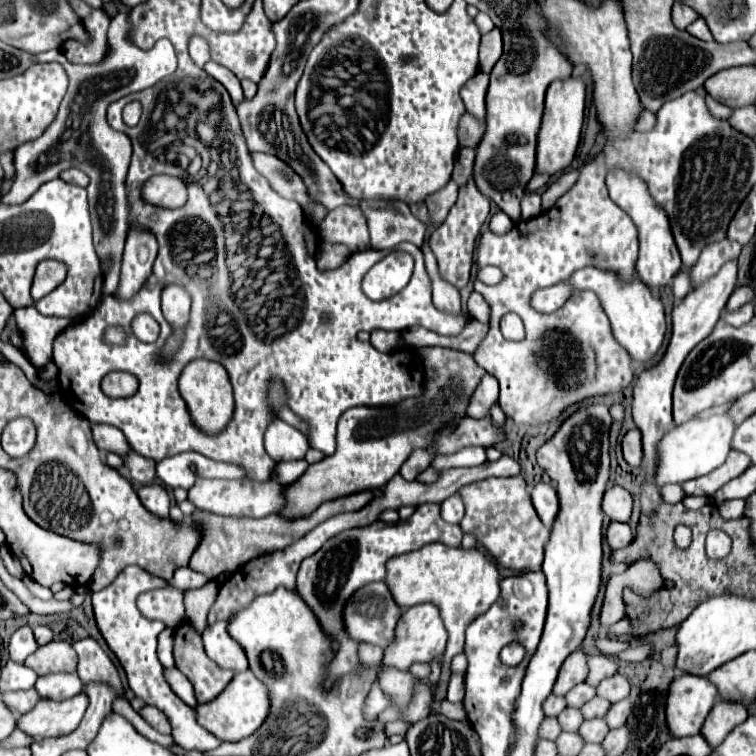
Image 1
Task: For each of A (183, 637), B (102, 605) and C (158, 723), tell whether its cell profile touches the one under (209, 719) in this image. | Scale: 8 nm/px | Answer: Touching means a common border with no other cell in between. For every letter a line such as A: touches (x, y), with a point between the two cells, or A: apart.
A: touches (220, 693)
B: touches (207, 728)
C: apart

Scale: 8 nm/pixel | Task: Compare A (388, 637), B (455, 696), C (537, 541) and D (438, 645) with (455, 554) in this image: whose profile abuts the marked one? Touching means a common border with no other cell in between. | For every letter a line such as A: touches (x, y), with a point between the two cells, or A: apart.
A: touches (392, 596)
B: touches (448, 686)
C: touches (489, 554)
D: touches (442, 621)

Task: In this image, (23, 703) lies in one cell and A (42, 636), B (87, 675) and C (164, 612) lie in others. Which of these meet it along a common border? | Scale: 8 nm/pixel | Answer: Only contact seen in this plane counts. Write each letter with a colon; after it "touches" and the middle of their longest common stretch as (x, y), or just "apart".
A: apart
B: apart
C: apart

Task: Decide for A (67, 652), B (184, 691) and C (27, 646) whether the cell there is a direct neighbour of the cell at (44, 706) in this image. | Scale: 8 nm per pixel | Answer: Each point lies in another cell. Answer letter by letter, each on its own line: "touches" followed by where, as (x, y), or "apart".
A: apart
B: apart
C: apart

